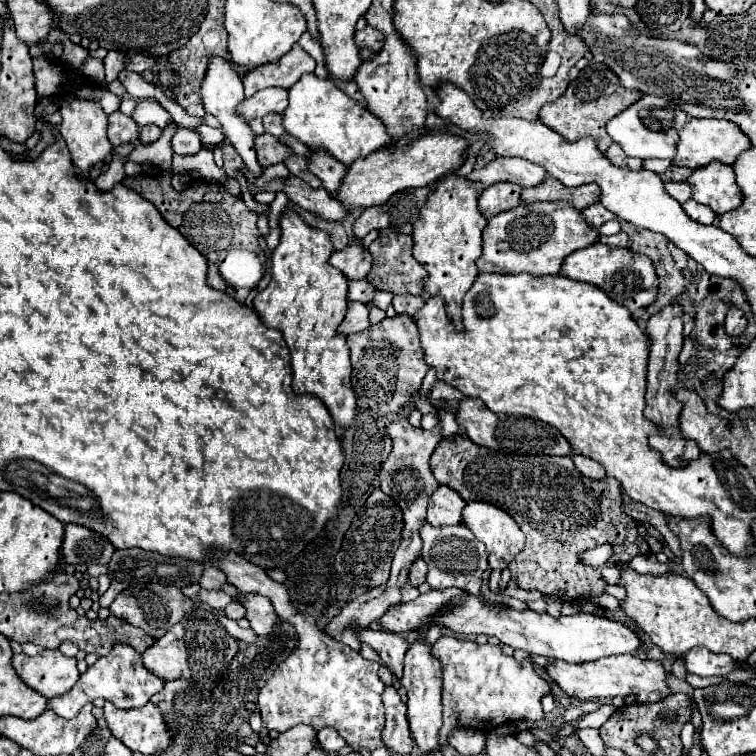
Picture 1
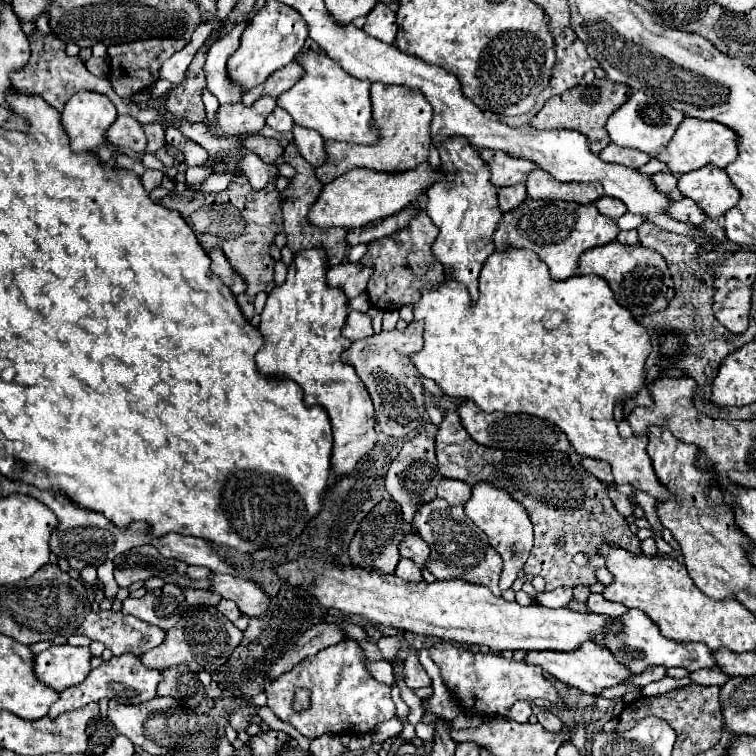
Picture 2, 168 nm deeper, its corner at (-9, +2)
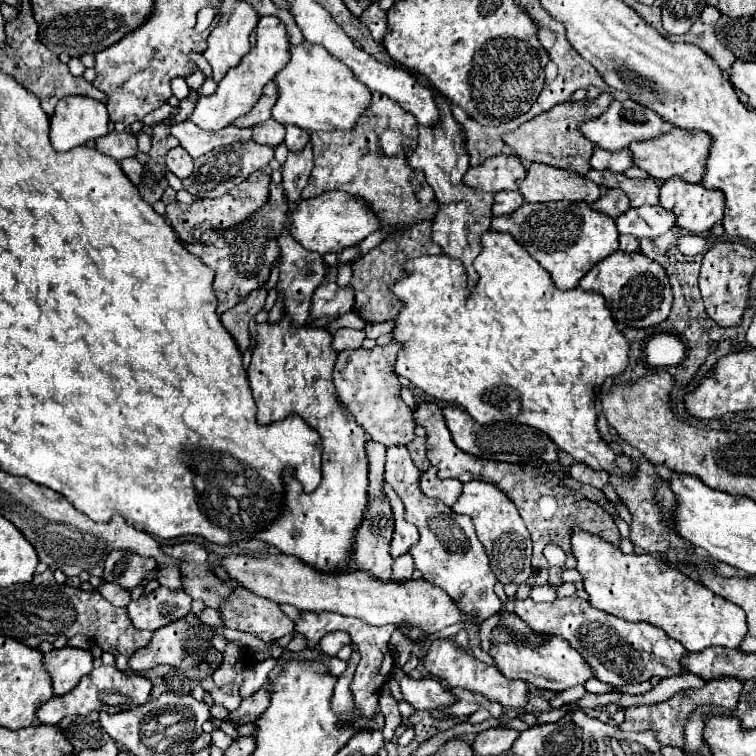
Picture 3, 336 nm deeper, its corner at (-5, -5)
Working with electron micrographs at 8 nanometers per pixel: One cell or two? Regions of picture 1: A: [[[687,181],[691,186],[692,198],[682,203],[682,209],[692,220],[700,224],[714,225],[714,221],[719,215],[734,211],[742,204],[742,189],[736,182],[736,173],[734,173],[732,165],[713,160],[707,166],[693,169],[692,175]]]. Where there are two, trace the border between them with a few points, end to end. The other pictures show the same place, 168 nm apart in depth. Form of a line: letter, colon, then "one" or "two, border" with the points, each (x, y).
A: two, border (691, 198), (705, 204), (718, 215)

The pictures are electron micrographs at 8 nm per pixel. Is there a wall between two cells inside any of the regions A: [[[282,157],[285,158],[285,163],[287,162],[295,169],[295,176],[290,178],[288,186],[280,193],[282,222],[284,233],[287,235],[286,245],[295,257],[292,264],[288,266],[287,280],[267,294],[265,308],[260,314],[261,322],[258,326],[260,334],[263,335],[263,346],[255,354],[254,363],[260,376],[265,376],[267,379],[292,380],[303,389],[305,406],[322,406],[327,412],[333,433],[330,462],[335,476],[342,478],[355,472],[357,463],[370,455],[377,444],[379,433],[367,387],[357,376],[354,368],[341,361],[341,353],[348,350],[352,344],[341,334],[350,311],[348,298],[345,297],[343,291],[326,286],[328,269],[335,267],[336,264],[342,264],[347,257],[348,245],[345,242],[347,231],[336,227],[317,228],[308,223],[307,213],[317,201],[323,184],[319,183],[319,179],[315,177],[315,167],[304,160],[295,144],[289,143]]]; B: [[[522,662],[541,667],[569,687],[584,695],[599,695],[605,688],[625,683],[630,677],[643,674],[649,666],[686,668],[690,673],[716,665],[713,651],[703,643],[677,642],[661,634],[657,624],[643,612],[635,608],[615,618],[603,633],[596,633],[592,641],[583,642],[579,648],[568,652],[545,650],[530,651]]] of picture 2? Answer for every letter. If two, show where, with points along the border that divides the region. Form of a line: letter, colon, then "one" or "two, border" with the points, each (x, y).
A: two, border (295, 255), (307, 248), (318, 247), (323, 252), (327, 269)
B: two, border (592, 641), (604, 647), (615, 659), (634, 674)

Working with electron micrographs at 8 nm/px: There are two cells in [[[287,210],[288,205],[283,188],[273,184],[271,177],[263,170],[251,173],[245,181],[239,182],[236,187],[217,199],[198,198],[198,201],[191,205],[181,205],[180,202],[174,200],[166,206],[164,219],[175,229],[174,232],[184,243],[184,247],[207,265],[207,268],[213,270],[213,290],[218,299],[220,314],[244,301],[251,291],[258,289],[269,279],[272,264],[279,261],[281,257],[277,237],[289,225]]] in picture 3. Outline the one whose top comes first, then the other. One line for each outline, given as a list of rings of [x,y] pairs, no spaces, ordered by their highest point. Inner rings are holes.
[[[263,170],[251,173],[245,181],[239,182],[236,187],[227,191],[217,199],[198,198],[191,205],[181,205],[174,200],[166,206],[164,219],[175,229],[176,235],[184,244],[198,243],[202,233],[207,230],[227,231],[240,226],[242,220],[251,218],[255,212],[268,204],[271,177]]]
[[[271,182],[268,204],[251,218],[242,220],[240,226],[227,231],[207,230],[202,233],[198,243],[184,244],[192,255],[196,255],[207,268],[213,270],[213,290],[218,299],[220,314],[244,301],[251,291],[269,279],[272,264],[281,257],[277,237],[289,225],[287,210],[283,188]]]

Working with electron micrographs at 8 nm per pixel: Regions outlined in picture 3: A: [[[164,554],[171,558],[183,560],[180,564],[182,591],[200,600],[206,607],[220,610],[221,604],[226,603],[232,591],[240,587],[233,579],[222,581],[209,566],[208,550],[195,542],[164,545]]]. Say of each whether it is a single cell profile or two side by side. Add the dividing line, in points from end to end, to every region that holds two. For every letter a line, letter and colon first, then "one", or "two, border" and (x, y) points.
A: one

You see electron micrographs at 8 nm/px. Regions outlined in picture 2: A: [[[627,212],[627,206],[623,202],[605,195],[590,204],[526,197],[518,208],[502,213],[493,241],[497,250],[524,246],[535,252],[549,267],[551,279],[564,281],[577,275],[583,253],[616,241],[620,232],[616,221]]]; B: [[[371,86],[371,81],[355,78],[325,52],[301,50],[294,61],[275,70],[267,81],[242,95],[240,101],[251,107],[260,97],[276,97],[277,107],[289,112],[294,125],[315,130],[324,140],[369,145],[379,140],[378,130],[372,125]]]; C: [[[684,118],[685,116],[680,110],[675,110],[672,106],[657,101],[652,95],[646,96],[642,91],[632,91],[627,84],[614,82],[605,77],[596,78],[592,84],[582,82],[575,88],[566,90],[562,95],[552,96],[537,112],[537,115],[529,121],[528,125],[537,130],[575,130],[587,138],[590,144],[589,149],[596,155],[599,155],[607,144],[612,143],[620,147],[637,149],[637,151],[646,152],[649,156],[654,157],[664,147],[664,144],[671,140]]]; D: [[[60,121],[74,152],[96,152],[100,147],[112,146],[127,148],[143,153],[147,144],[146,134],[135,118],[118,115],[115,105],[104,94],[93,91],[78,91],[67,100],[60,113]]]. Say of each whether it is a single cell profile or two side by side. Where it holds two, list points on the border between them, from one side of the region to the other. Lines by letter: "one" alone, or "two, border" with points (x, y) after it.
A: two, border (594, 202), (594, 205), (602, 213), (616, 220)
B: two, border (294, 61), (302, 67), (302, 75), (276, 97)
C: two, border (632, 91), (626, 100), (606, 120), (605, 128), (611, 142)
D: two, border (118, 115), (106, 129), (105, 139), (108, 145)

